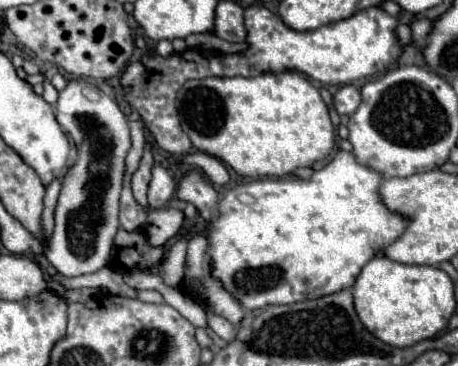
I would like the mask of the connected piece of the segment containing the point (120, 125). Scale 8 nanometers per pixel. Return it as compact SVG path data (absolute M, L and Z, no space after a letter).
M69 80L59 92L55 116L61 128L75 140L79 158L63 176L55 210L55 232L51 240L47 240L45 256L63 276L93 274L107 266L113 236L119 228L119 192L125 156L131 148L129 124L115 100L83 80Z

